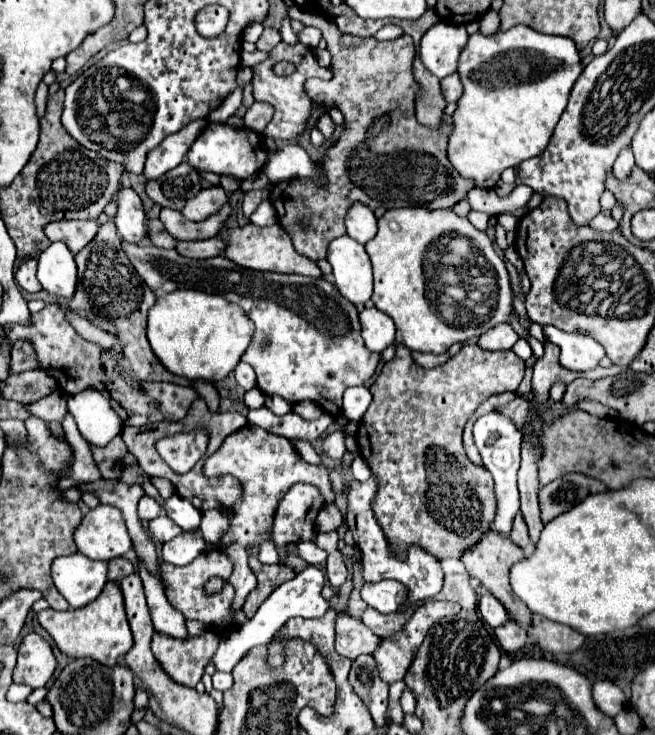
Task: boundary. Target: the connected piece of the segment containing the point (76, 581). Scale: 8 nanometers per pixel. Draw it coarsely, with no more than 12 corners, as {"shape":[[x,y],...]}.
{"shape":[[76,552],[52,564],[70,608],[92,602],[106,584],[106,562]]}

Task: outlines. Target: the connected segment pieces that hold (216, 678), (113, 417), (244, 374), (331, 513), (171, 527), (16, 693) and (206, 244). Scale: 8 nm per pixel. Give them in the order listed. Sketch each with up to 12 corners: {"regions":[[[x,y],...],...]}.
{"regions":[[[216,672],[212,684],[224,692],[232,686],[232,674]],[[92,388],[68,396],[80,434],[98,446],[124,428]],[[240,362],[234,370],[236,382],[250,390],[256,386],[250,364]],[[334,504],[318,514],[318,532],[330,532],[342,524],[342,514]],[[170,518],[150,522],[148,534],[160,544],[172,540],[182,528]],[[12,683],[7,699],[25,701],[33,689],[24,684]],[[220,238],[178,242],[176,252],[186,258],[212,258],[222,248]]]}

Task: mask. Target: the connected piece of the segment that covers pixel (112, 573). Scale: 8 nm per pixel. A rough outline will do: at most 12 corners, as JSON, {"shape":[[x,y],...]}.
{"shape":[[114,558],[108,562],[108,580],[134,572],[134,566],[126,558]]}

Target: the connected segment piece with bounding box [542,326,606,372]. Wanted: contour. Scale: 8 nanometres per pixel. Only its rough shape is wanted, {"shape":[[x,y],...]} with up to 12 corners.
{"shape":[[544,326],[560,348],[560,366],[594,370],[606,350],[584,332]]}

